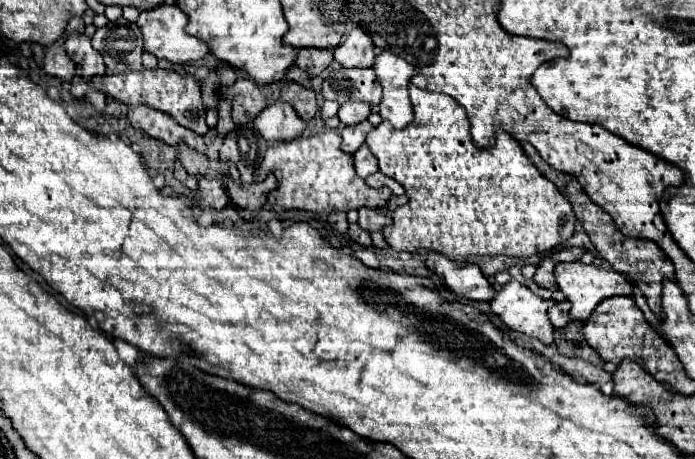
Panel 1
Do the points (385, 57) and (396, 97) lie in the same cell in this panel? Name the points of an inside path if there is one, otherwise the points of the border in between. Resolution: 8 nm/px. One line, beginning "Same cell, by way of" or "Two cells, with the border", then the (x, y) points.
Same cell, by way of (391, 94)

